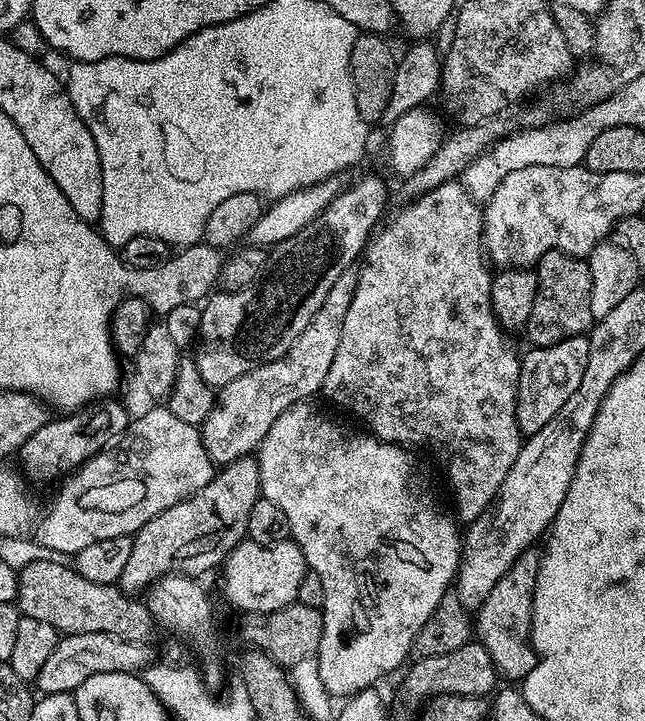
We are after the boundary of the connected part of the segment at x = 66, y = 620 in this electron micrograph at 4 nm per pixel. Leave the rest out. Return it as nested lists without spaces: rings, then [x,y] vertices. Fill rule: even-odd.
[[[32,560],[18,572],[18,594],[15,605],[21,616],[39,618],[42,622],[50,622],[57,633],[70,634],[114,634],[123,640],[147,641],[148,635],[154,629],[154,621],[147,603],[135,595],[129,594],[123,588],[114,584],[99,584],[90,582],[90,578],[82,578],[71,563],[59,564],[56,560]]]

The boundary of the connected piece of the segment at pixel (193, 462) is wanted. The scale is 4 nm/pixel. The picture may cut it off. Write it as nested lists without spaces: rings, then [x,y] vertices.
[[[166,406],[152,408],[135,417],[115,443],[59,481],[60,493],[36,524],[36,540],[44,548],[75,554],[94,542],[132,536],[162,510],[202,490],[217,471],[197,425],[174,418]]]

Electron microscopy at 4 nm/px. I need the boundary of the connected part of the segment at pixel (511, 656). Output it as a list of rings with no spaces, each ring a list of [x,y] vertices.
[[[529,550],[498,578],[494,590],[486,597],[486,602],[475,609],[474,632],[480,643],[490,654],[492,665],[497,673],[504,676],[508,682],[523,682],[526,674],[534,670],[536,665],[536,651],[532,648],[532,603],[534,602],[534,586],[540,569],[541,553],[536,550]]]

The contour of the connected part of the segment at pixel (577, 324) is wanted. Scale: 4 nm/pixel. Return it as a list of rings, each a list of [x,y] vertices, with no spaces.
[[[550,250],[542,254],[542,258],[534,265],[534,271],[538,278],[538,294],[534,294],[534,310],[530,310],[526,325],[527,343],[534,348],[545,348],[571,336],[585,335],[594,323],[590,310],[592,275],[587,259]]]

